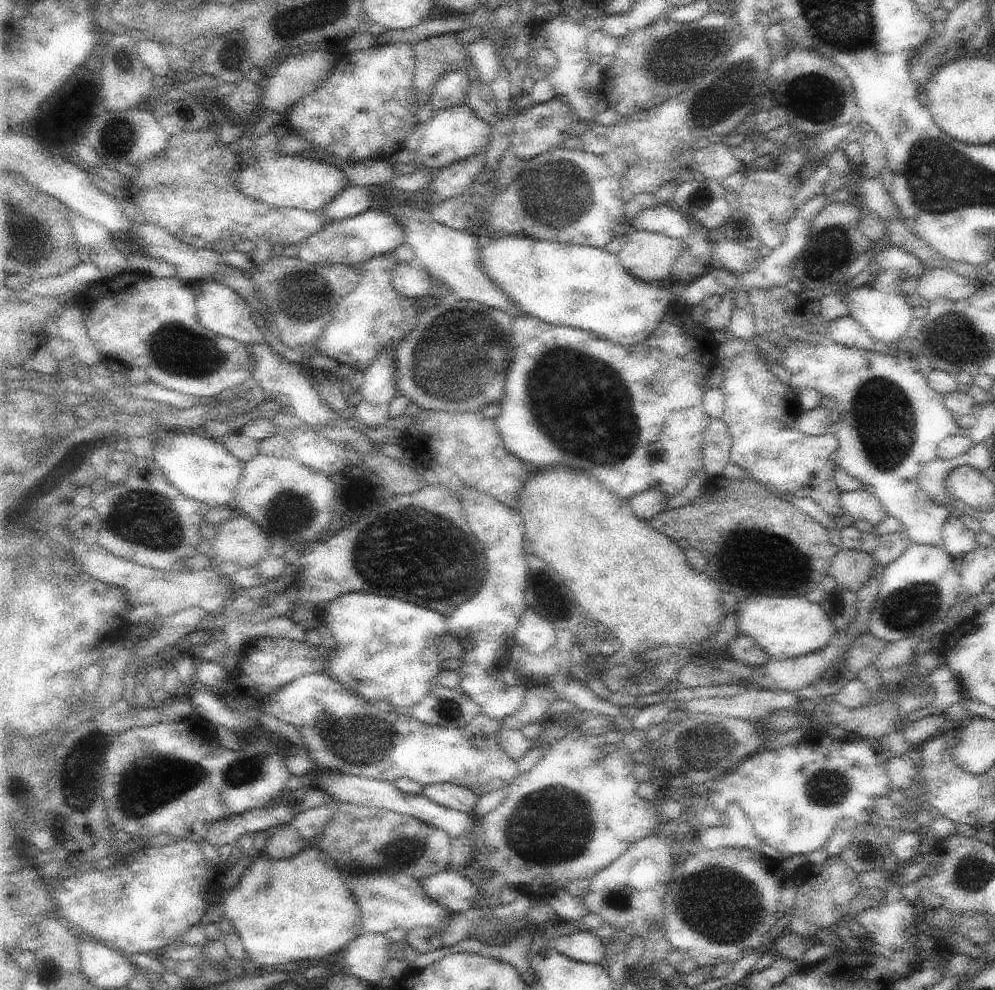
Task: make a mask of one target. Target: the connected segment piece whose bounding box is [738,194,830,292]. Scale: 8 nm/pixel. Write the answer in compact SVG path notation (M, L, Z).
M819 194L810 196L794 215L794 218L788 223L787 235L784 242L775 248L773 251L764 251L764 258L762 262L751 271L747 273L738 274L738 284L744 292L752 290L752 288L763 288L768 290L773 286L786 287L786 284L795 277L794 267L796 264L797 256L808 248L809 245L809 234L811 226L813 225L814 219L820 214L820 211L830 202L826 198L826 194Z

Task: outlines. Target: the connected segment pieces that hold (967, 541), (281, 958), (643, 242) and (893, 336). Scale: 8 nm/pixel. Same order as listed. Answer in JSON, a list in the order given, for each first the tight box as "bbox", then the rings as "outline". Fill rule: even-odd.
[{"bbox":[943,515,979,558],"outline":[[[950,515],[943,528],[943,535],[945,550],[953,558],[963,557],[979,547],[976,534],[968,529],[958,517]]]},{"bbox":[219,846,363,969],"outline":[[[319,846],[280,860],[274,860],[266,852],[254,855],[252,864],[245,870],[238,885],[221,894],[219,898],[225,918],[232,922],[252,963],[265,969],[288,962],[308,965],[321,963],[321,959],[328,962],[332,954],[347,950],[363,930],[360,907],[352,891],[332,857]]]},{"bbox":[617,229,684,284],"outline":[[[636,229],[626,230],[626,242],[617,253],[620,264],[640,280],[664,284],[684,247],[679,238]]]},{"bbox":[843,286,914,346],"outline":[[[870,286],[854,287],[843,294],[843,301],[848,305],[849,315],[855,318],[876,341],[885,342],[887,346],[896,345],[901,338],[908,336],[908,329],[914,320],[911,304],[906,304],[904,296],[892,294],[886,296]]]}]

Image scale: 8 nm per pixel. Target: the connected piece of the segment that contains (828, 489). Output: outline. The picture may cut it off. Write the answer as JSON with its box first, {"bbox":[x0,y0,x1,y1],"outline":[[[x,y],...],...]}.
{"bbox":[717,340,846,524],"outline":[[[728,340],[718,345],[717,358],[729,358],[728,367],[723,371],[723,388],[726,400],[721,419],[728,425],[733,438],[729,460],[745,470],[745,474],[770,493],[808,497],[818,503],[838,524],[838,516],[846,514],[841,503],[842,491],[834,479],[836,451],[839,440],[836,426],[821,435],[809,435],[798,426],[801,414],[798,395],[790,384],[782,383],[766,363],[766,355],[750,341]]]}

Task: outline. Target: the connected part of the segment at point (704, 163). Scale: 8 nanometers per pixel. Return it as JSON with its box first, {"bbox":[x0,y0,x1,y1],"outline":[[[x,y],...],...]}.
{"bbox":[687,142,744,181],"outline":[[[725,142],[710,143],[708,146],[693,151],[693,161],[688,166],[687,174],[698,170],[706,179],[717,181],[729,174],[744,170],[744,160],[736,159],[734,149]]]}

